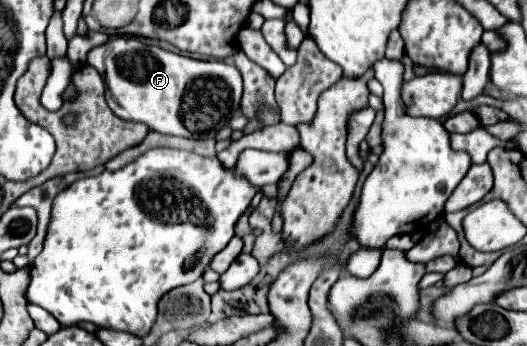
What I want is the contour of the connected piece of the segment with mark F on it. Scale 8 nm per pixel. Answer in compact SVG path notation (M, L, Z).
M113 37L93 47L87 53L87 63L103 75L109 89L107 105L117 117L145 123L149 129L165 135L215 139L221 127L239 111L243 93L241 73L221 61L191 59L155 45L145 45L135 37Z

